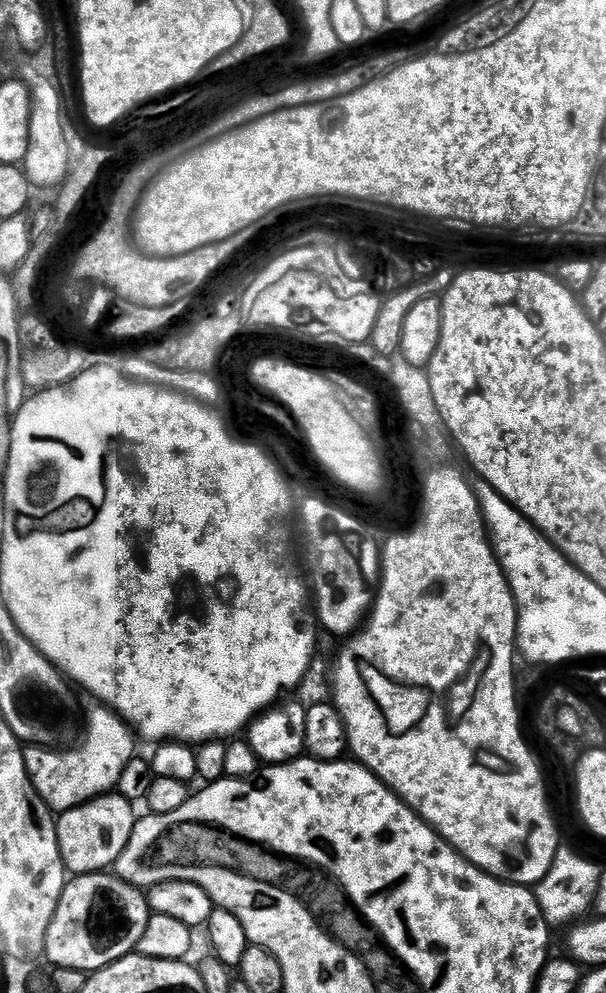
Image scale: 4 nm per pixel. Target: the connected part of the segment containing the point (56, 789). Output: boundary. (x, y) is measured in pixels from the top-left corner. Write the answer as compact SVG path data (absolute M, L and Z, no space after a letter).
M108 706L96 707L98 708L88 716L88 729L84 732L84 741L77 748L68 748L65 752L59 752L56 746L24 748L28 777L32 780L34 790L46 801L53 813L69 812L80 804L111 793L122 778L127 764L137 755L137 737L124 717Z

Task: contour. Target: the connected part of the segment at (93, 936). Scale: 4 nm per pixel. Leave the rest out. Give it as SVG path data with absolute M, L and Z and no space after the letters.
M76 876L65 883L58 910L46 934L44 956L56 968L73 968L89 974L98 972L139 949L149 915L147 895L119 876Z

